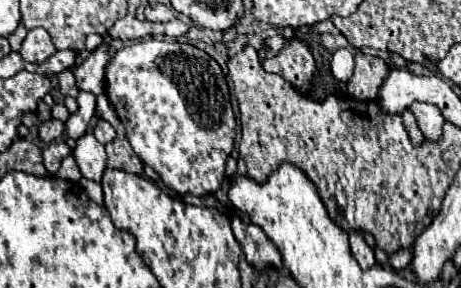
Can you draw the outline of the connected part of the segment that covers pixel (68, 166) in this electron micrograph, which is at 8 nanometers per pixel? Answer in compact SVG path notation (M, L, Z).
M65 158L65 160L63 160L61 178L71 180L71 182L79 182L79 180L81 180L81 172L79 172L79 168L77 168L77 164L75 164L73 158Z

